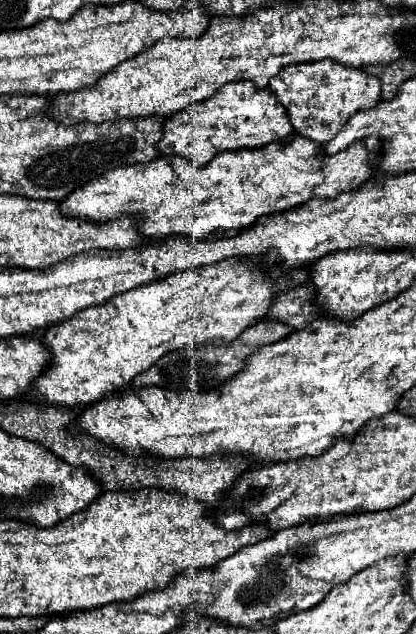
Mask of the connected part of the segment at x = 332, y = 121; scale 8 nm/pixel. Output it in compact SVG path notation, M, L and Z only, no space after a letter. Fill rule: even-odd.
M332 59L316 63L288 65L269 80L268 88L286 107L294 131L314 143L328 143L344 127L348 117L360 109L374 107L380 101L380 79L360 69L340 65Z

